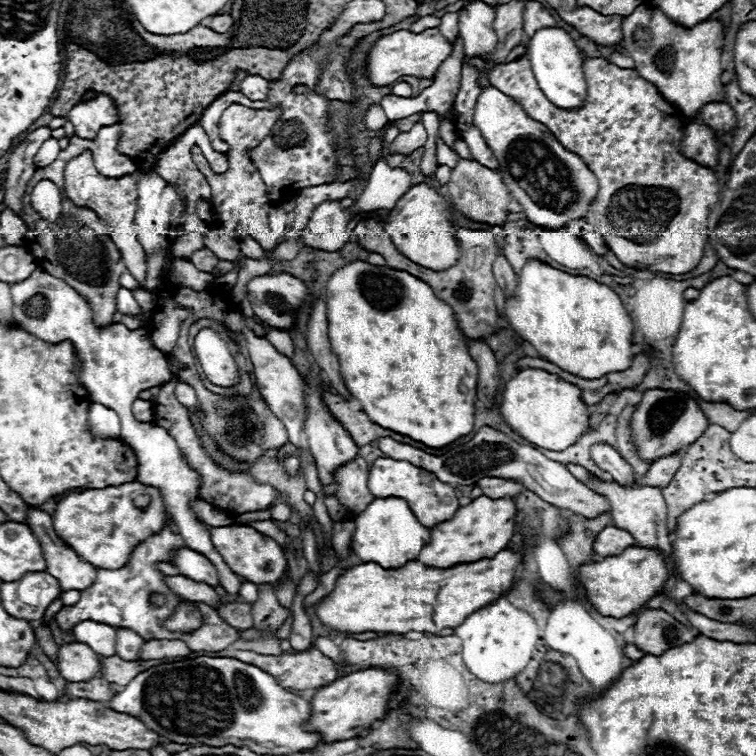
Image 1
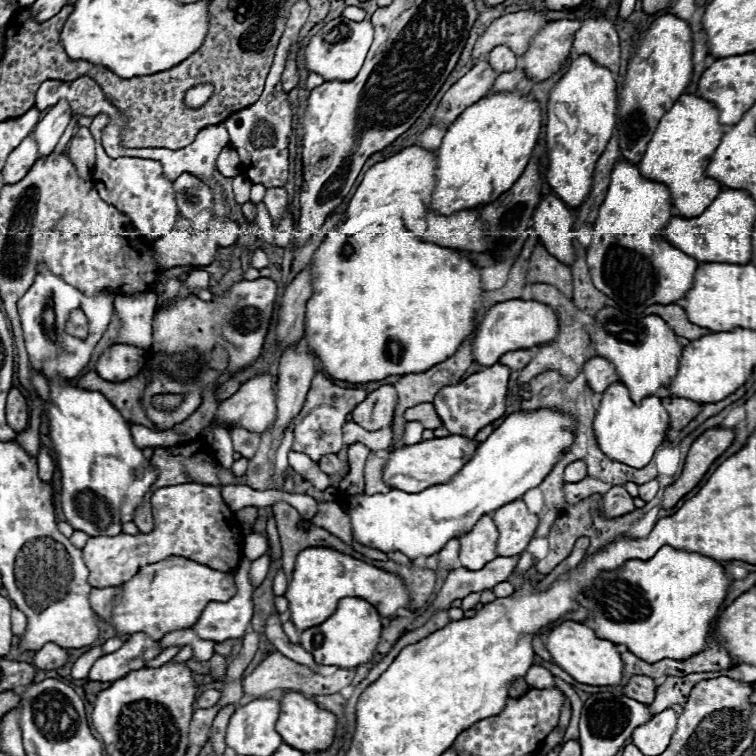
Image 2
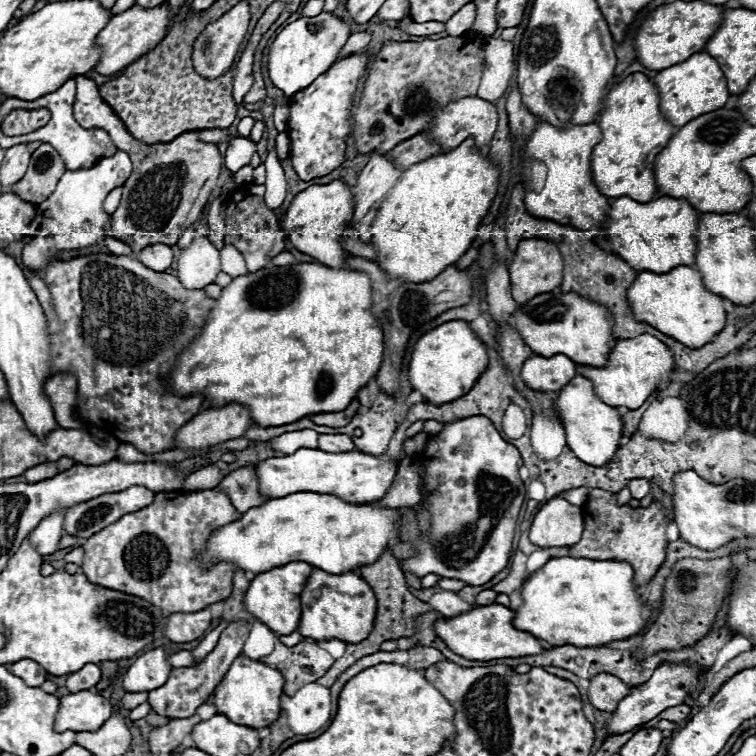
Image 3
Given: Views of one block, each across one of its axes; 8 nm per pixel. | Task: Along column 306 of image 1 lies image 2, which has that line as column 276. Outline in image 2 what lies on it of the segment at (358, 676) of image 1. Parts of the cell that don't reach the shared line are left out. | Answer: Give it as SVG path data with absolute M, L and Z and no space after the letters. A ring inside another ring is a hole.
M286 692L280 700L280 716L276 722L276 730L282 736L284 744L290 744L292 748L298 748L302 752L326 750L334 738L336 716L328 710L318 708L312 700L304 698L300 692Z

